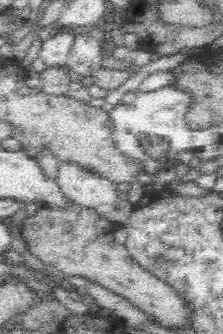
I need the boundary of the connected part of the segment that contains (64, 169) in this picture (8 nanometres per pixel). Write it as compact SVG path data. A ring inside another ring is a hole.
M58 160L55 181L64 194L82 207L95 208L118 200L116 183L87 170L78 162Z

